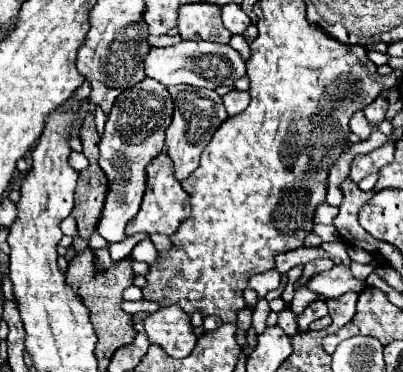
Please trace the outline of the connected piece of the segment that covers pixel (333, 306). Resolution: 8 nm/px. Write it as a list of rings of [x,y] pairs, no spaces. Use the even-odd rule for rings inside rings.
[[[348,291],[336,299],[328,299],[328,311],[330,311],[330,317],[332,317],[332,325],[326,329],[326,333],[336,333],[342,325],[346,325],[348,321],[352,321],[354,313],[356,313],[356,299],[358,299],[358,293],[354,291]]]

